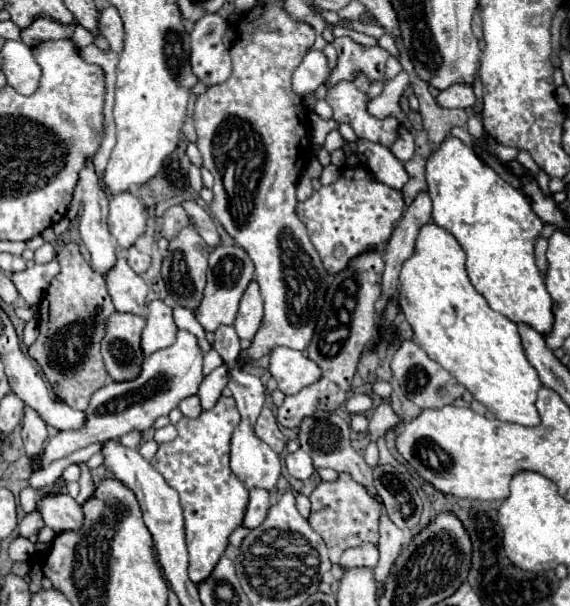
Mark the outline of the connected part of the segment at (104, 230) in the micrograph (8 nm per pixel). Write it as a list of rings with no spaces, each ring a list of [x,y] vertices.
[[[88,159],[84,163],[84,167],[80,169],[78,173],[78,183],[76,183],[76,189],[74,189],[74,195],[82,201],[82,213],[78,217],[78,227],[80,227],[80,237],[84,241],[84,245],[88,247],[92,259],[90,259],[90,265],[94,271],[106,275],[106,271],[116,263],[116,241],[114,237],[110,235],[108,231],[108,223],[106,223],[106,217],[108,217],[108,197],[100,185],[100,177],[98,173],[94,171],[94,163],[92,159]]]

